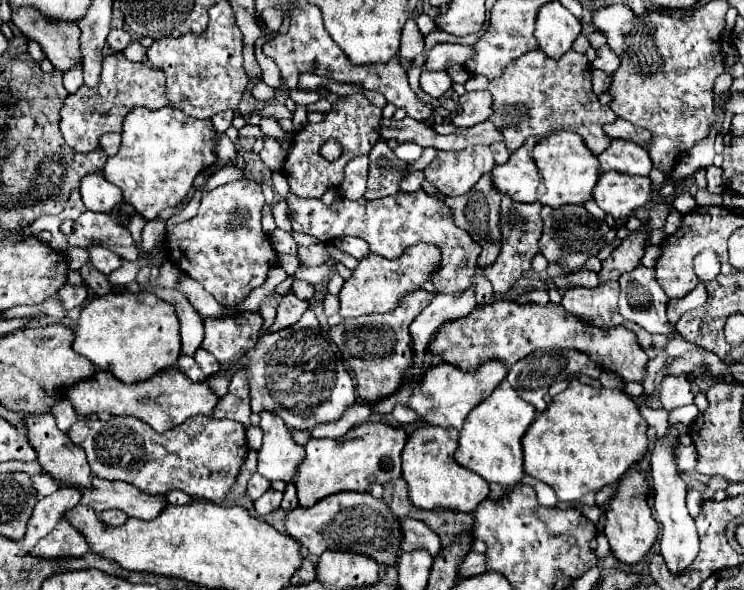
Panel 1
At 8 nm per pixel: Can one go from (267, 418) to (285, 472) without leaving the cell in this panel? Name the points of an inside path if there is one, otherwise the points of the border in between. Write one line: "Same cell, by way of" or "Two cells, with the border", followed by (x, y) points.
Same cell, by way of (276, 445)

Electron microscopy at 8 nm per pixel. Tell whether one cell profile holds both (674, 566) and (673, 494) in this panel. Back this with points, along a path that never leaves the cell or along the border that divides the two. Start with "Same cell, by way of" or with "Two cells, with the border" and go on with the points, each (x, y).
Same cell, by way of (679, 528)

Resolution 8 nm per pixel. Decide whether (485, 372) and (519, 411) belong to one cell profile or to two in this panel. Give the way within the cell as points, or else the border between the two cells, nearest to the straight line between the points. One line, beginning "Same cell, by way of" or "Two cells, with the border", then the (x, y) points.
Two cells, with the border (459, 430), (463, 427), (468, 413), (474, 407), (480, 405), (482, 401), (488, 399), (502, 384), (502, 381), (506, 380)

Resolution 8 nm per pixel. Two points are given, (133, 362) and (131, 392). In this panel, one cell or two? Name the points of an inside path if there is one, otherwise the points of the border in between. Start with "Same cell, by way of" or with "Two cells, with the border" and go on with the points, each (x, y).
Two cells, with the border (97, 370), (108, 371), (109, 374), (115, 375), (116, 379), (119, 379), (122, 383), (137, 383), (145, 382), (163, 370), (176, 365)

